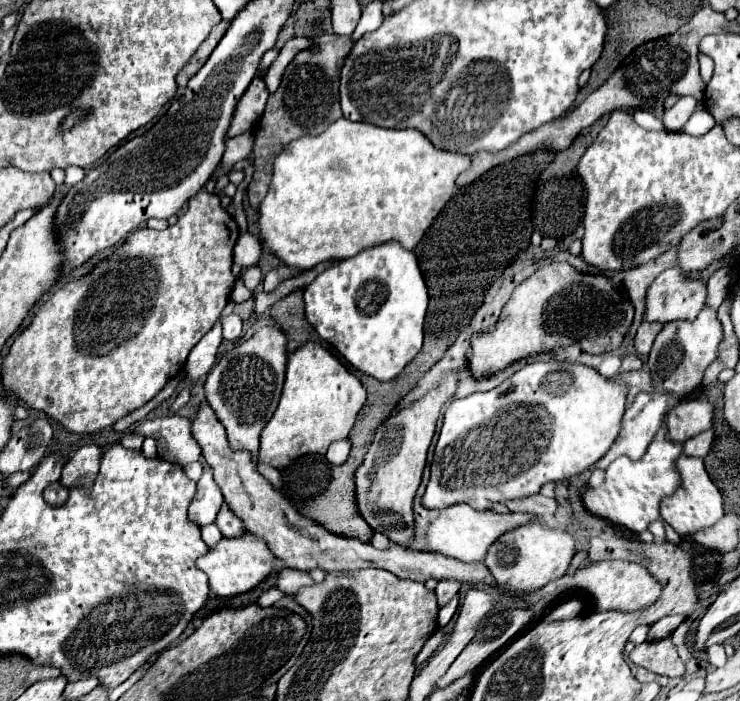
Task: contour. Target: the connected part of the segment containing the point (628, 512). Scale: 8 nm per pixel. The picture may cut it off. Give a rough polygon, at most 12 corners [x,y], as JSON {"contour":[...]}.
{"contour":[[662,426],[642,458],[616,458],[582,504],[642,532],[680,488],[682,444]]}

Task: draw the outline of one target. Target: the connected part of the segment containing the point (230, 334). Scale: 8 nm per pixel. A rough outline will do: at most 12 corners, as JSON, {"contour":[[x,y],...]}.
{"contour":[[238,314],[222,320],[224,340],[236,340],[242,334],[242,320]]}

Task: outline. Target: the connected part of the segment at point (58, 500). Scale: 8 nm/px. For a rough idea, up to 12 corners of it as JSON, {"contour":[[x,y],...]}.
{"contour":[[52,482],[44,490],[50,506],[68,500],[68,490],[60,482]]}

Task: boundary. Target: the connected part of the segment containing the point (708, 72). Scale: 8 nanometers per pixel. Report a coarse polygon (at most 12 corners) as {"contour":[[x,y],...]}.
{"contour":[[700,54],[700,74],[704,84],[712,78],[714,64]]}

